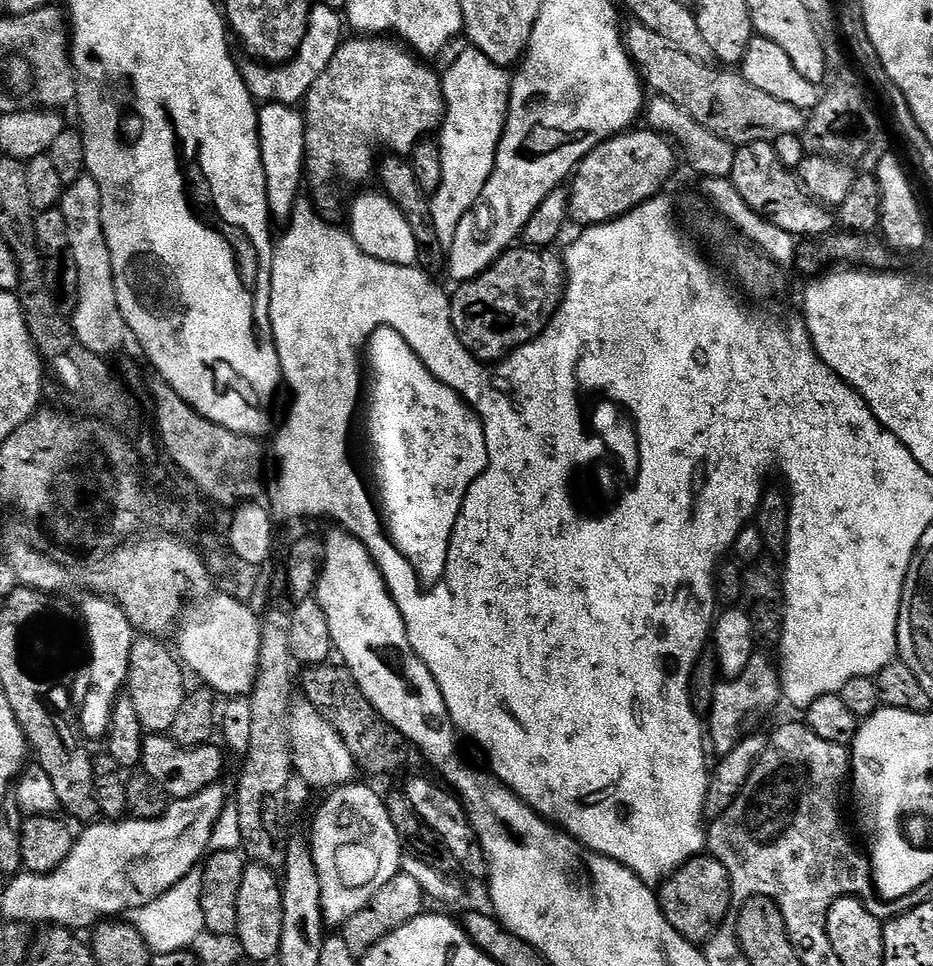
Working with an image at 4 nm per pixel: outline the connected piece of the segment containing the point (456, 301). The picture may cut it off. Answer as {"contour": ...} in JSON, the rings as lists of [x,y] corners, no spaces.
{"contour":[[[513,246],[493,262],[481,276],[461,283],[452,300],[450,315],[452,328],[460,339],[464,349],[481,362],[499,362],[507,360],[513,352],[526,346],[534,338],[541,336],[560,309],[564,293],[568,287],[568,273],[563,259],[555,251],[543,247]]]}

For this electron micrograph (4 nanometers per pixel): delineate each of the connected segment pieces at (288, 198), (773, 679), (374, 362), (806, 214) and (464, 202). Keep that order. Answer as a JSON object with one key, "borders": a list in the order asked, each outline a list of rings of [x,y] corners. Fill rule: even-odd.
{"borders":[[[[268,102],[259,109],[260,149],[266,170],[268,210],[273,221],[287,221],[297,200],[301,199],[300,183],[306,180],[306,116],[299,107]]],[[[755,654],[741,675],[724,683],[726,684],[720,684],[714,690],[710,718],[708,717],[708,736],[711,747],[722,758],[728,755],[741,740],[744,724],[750,716],[766,710],[778,702],[781,703],[783,699],[781,673],[779,670],[777,672],[771,660],[762,654]]],[[[382,331],[380,336],[376,336],[376,344],[373,344],[372,352],[368,355],[368,370],[370,383],[367,392],[372,395],[372,445],[376,448],[376,456],[380,456],[380,464],[384,464],[384,468],[380,468],[380,476],[384,476],[384,505],[379,511],[382,513],[382,520],[390,524],[396,541],[402,545],[402,552],[412,559],[421,581],[424,584],[432,584],[444,568],[444,548],[448,548],[448,532],[452,532],[452,520],[456,520],[456,508],[460,507],[460,498],[464,495],[464,490],[468,487],[468,481],[472,480],[472,476],[476,476],[480,468],[484,468],[484,436],[480,436],[480,428],[477,427],[476,420],[469,415],[464,404],[460,404],[460,400],[457,400],[452,392],[440,388],[440,384],[432,380],[430,370],[422,366],[418,356],[412,355],[395,332]]],[[[771,140],[739,145],[736,148],[730,179],[751,210],[756,211],[762,219],[768,219],[779,229],[788,231],[795,238],[824,238],[837,231],[837,213],[808,195],[804,185],[800,183],[799,175],[783,164],[776,153],[775,143]]],[[[471,46],[465,47],[466,50],[453,62],[448,68],[448,73],[443,73],[442,83],[444,85],[444,103],[446,105],[446,115],[442,127],[438,132],[438,143],[440,145],[440,153],[442,154],[442,178],[440,185],[431,193],[431,222],[436,230],[437,237],[443,238],[445,241],[451,242],[456,237],[458,226],[462,222],[462,218],[467,212],[473,211],[477,202],[480,200],[482,190],[486,186],[486,182],[492,177],[492,172],[496,169],[496,156],[500,153],[500,140],[504,137],[504,128],[508,125],[508,105],[512,102],[512,82],[513,77],[510,75],[507,67],[494,63],[486,54],[482,54],[482,50]]]]}

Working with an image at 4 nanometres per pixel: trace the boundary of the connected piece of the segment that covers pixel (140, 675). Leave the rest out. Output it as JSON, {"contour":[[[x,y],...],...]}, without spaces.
{"contour":[[[141,635],[135,639],[131,652],[128,695],[134,700],[143,729],[150,734],[166,734],[171,731],[188,693],[185,669],[177,655],[174,652],[172,654],[164,642],[159,637]]]}

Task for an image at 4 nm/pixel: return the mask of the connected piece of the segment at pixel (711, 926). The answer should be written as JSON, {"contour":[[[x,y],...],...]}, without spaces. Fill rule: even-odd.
{"contour":[[[701,854],[693,860],[688,860],[681,866],[679,872],[673,873],[663,881],[659,889],[660,907],[664,909],[664,915],[687,940],[693,942],[705,942],[721,928],[725,927],[728,911],[734,901],[734,887],[732,876],[727,866],[717,860],[715,855]]]}

